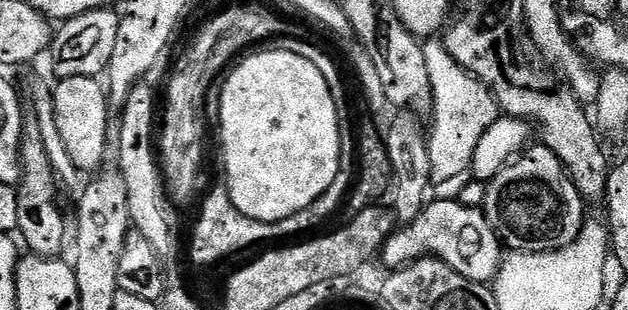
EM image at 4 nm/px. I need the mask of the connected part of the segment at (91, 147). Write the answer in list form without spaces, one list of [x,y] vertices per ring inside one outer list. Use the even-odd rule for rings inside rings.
[[[65,77],[59,84],[60,86],[55,86],[52,98],[58,132],[66,143],[66,151],[70,151],[70,159],[74,159],[81,171],[99,170],[105,164],[104,136],[108,133],[108,109],[110,110],[105,86],[94,77]]]

